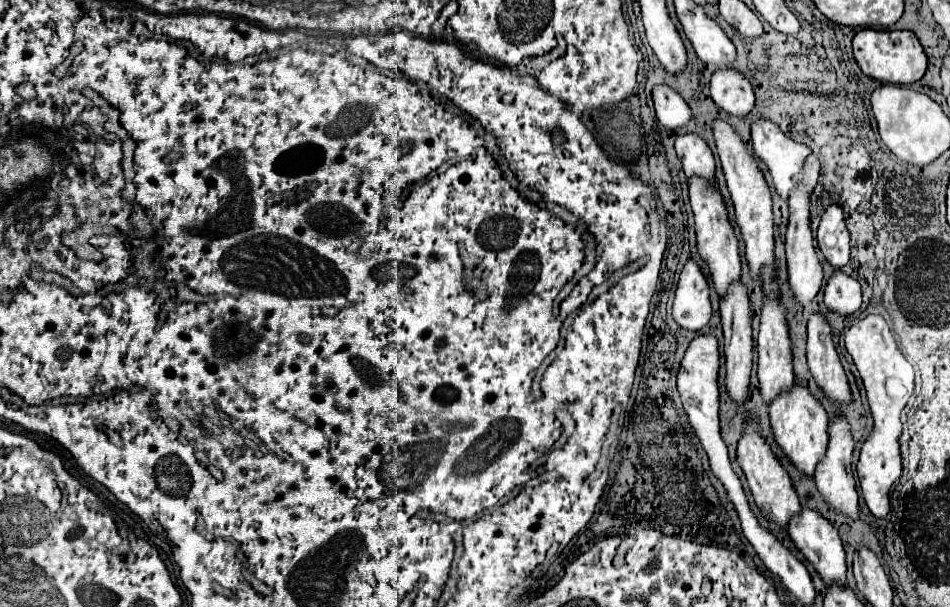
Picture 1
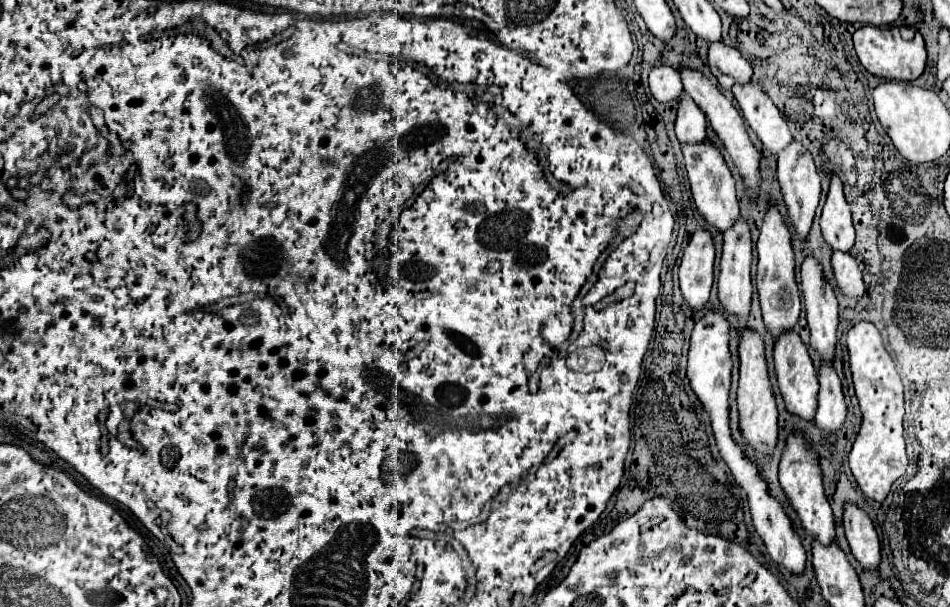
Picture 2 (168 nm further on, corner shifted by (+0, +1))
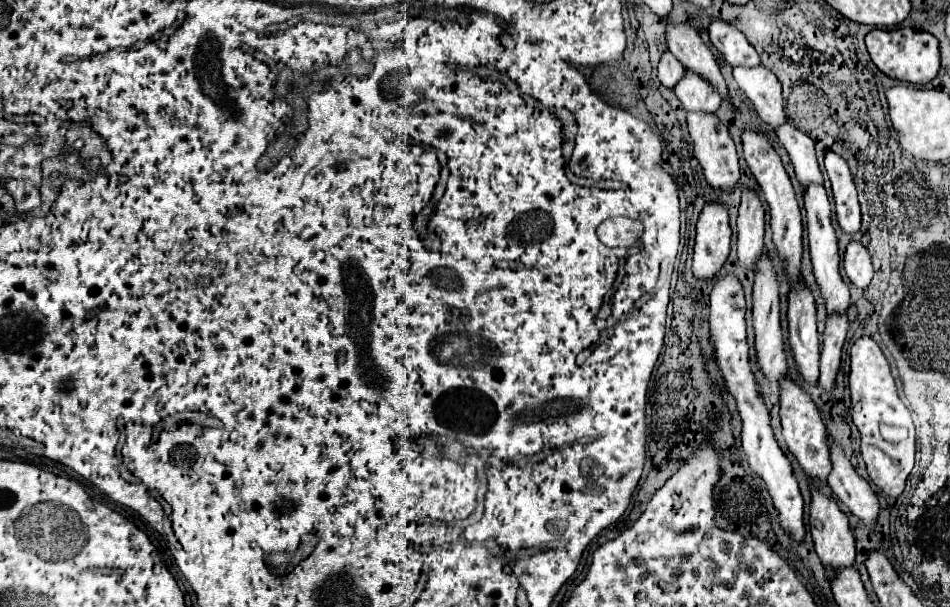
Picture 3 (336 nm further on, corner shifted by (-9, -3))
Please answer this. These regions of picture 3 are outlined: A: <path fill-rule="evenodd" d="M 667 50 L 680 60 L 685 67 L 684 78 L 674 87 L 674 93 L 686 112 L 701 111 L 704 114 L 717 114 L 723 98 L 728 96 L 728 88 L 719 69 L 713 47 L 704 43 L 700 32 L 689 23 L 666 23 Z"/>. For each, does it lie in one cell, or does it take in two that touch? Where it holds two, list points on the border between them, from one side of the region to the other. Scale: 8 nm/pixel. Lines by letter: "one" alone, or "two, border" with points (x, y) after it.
A: two, border (685, 69), (693, 70), (706, 79), (722, 98)

